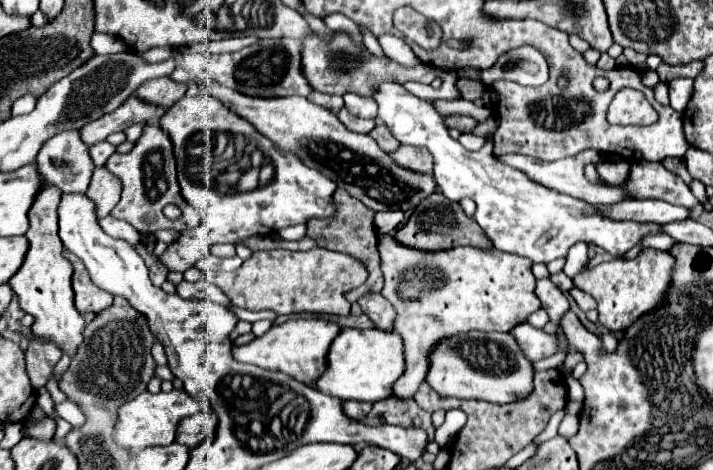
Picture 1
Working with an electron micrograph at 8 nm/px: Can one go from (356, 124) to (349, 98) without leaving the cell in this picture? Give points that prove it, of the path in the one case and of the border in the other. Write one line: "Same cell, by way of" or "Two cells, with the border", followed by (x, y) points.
Two cells, with the border (343, 106), (346, 107), (346, 109), (355, 116), (361, 117), (362, 119), (374, 120)

